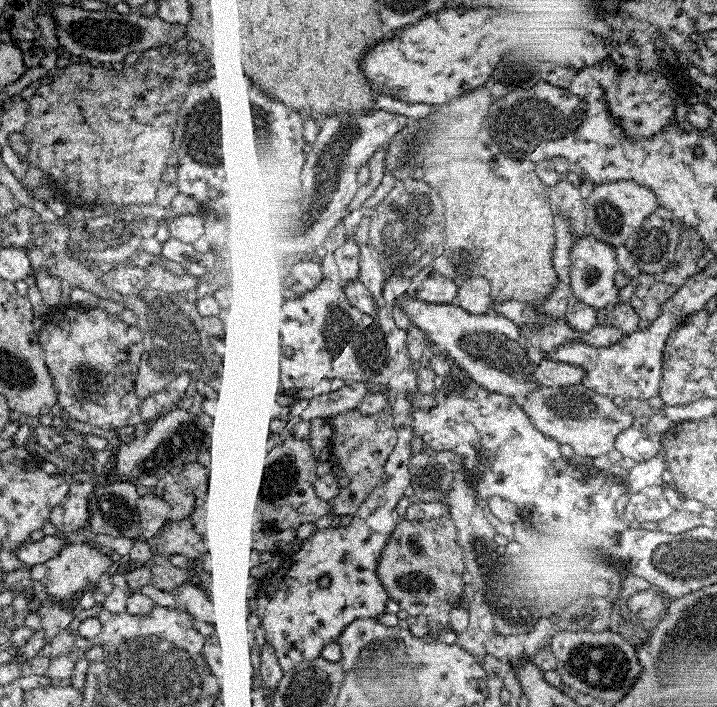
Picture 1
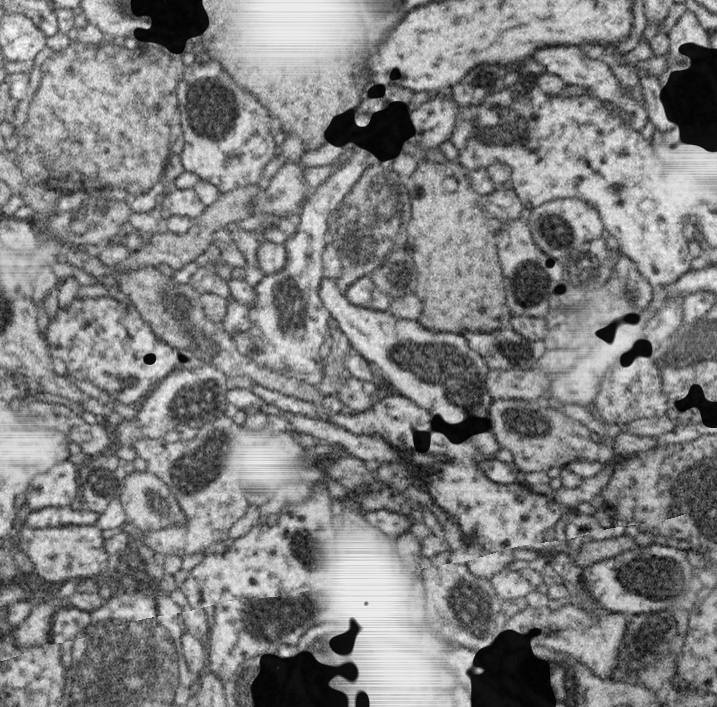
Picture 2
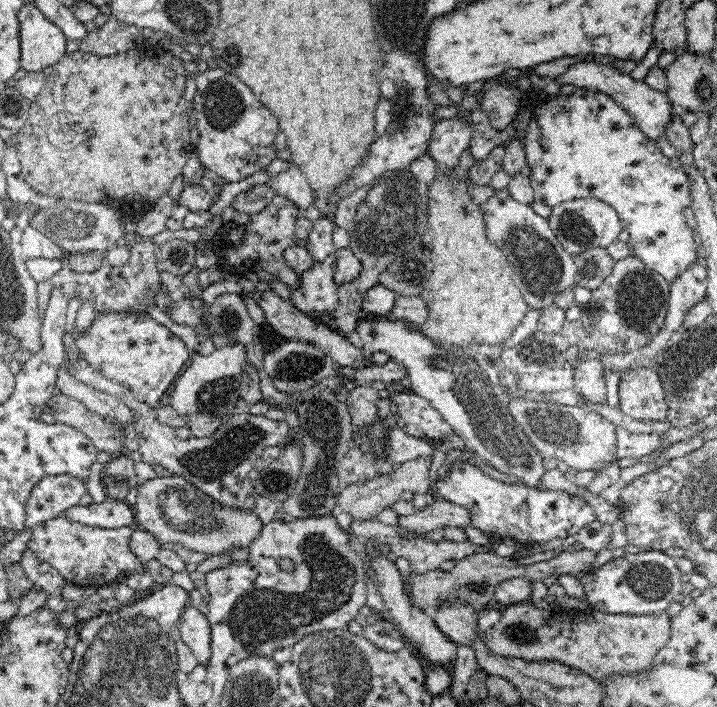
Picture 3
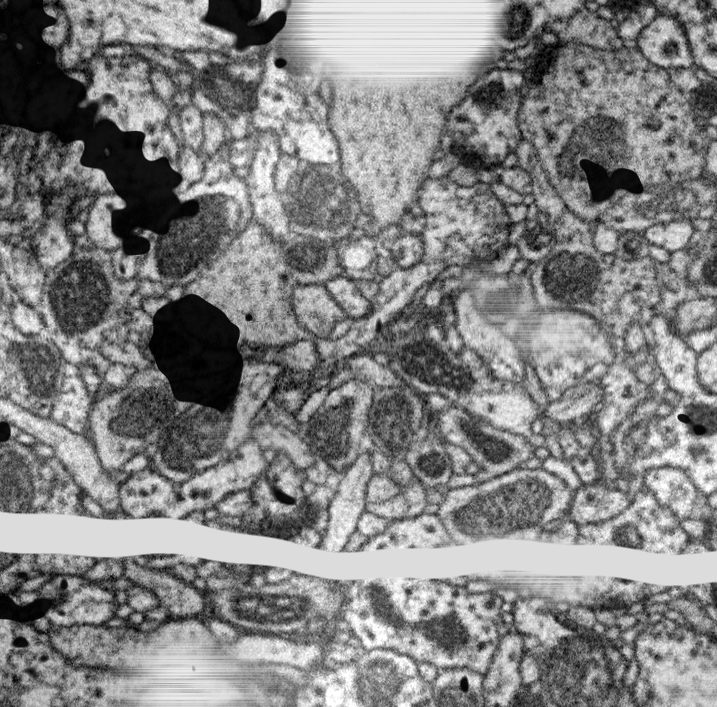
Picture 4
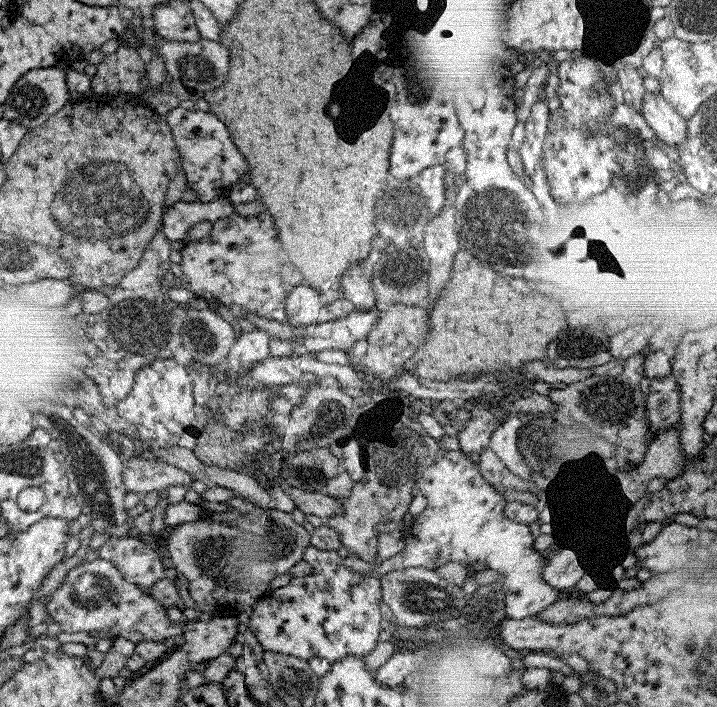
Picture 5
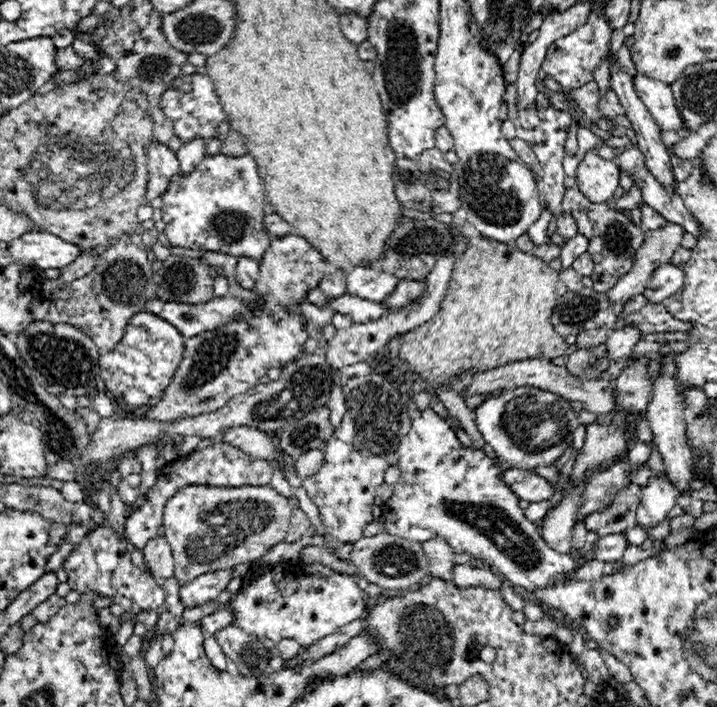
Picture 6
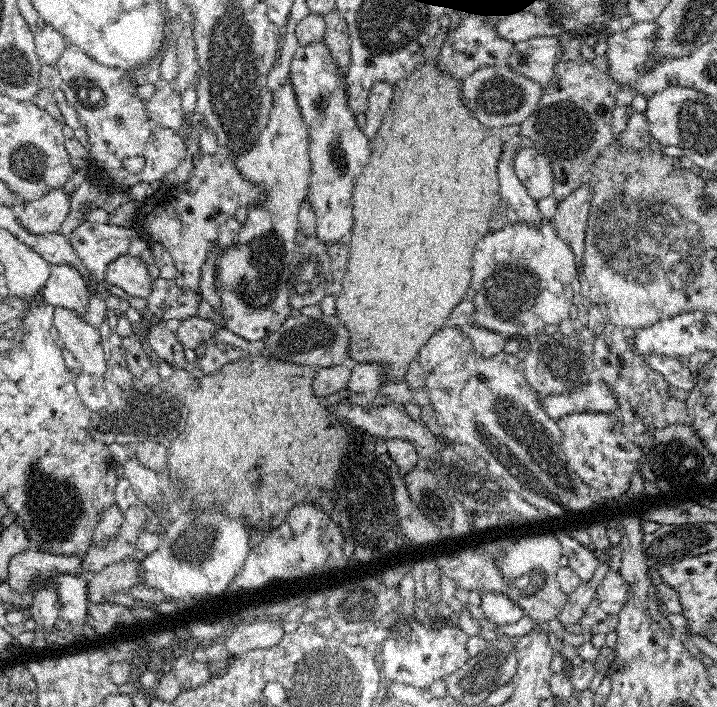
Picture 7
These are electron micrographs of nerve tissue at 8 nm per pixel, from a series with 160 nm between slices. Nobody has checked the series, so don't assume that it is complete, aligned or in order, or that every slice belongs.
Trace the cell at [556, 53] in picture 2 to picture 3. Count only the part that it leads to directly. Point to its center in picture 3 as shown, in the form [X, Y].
[653, 112]

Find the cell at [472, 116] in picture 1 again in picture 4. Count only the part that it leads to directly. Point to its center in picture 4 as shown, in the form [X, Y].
[269, 212]

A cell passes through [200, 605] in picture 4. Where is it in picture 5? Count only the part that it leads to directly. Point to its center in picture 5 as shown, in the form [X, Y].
[566, 566]

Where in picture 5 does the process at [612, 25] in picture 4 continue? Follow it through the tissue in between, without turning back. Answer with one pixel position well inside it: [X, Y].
[121, 71]

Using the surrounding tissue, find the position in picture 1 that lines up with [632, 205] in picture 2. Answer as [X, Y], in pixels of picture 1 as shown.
[690, 185]

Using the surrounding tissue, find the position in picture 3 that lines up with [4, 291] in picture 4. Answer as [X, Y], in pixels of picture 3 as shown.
[712, 295]

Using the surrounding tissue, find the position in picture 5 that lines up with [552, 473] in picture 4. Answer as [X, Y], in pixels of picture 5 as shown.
[172, 517]

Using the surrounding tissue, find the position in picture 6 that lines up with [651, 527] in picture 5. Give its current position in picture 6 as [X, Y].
[625, 491]

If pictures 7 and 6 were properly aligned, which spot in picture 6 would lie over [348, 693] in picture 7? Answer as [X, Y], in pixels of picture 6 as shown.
[399, 636]

